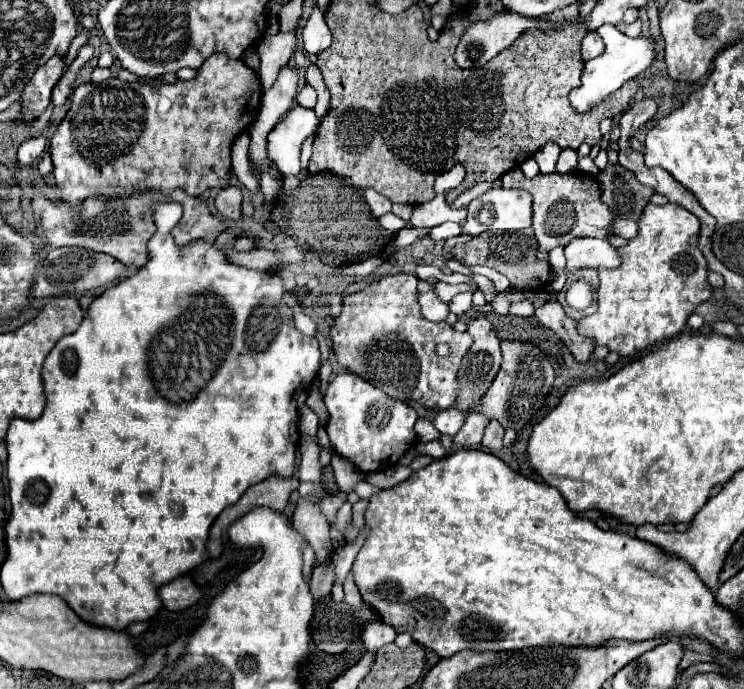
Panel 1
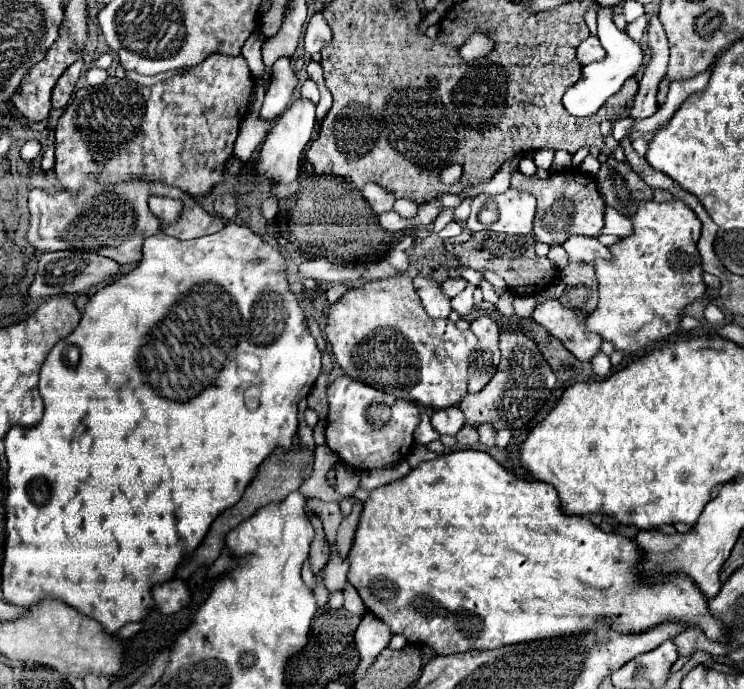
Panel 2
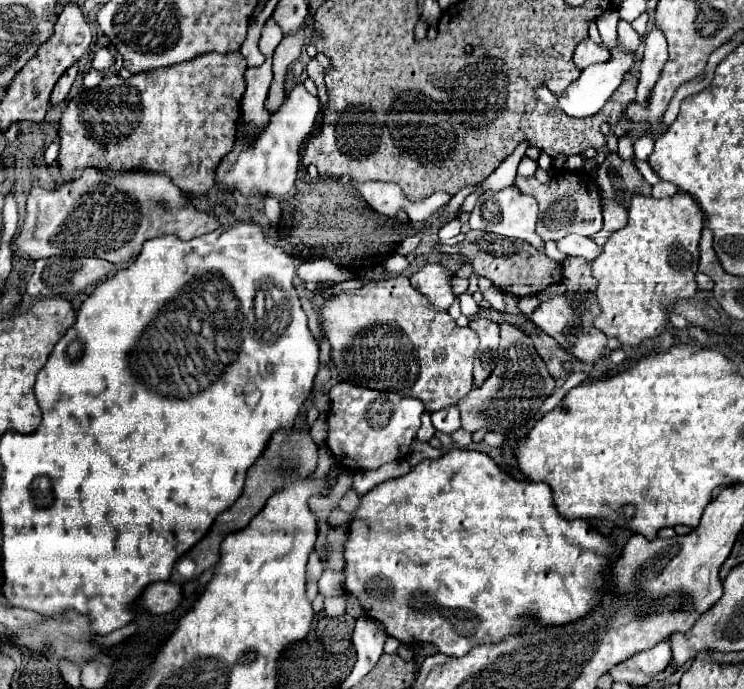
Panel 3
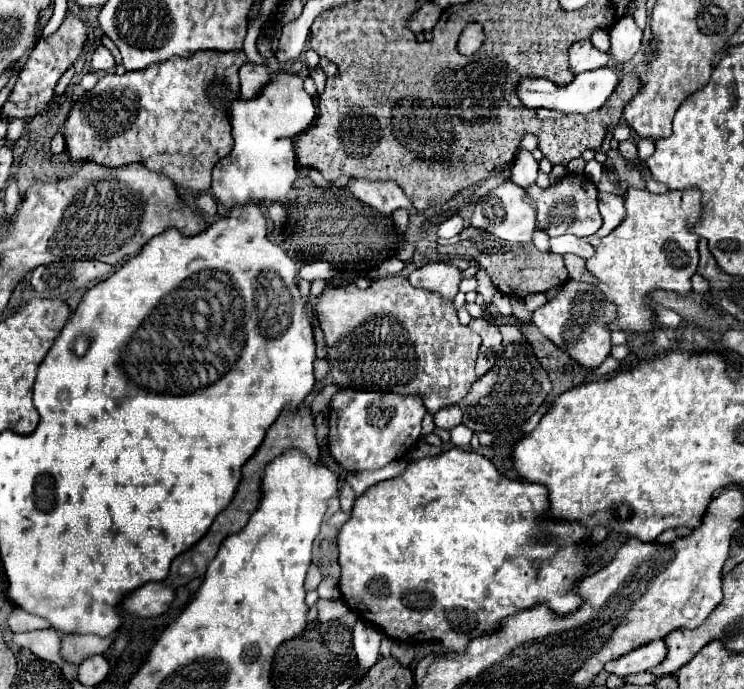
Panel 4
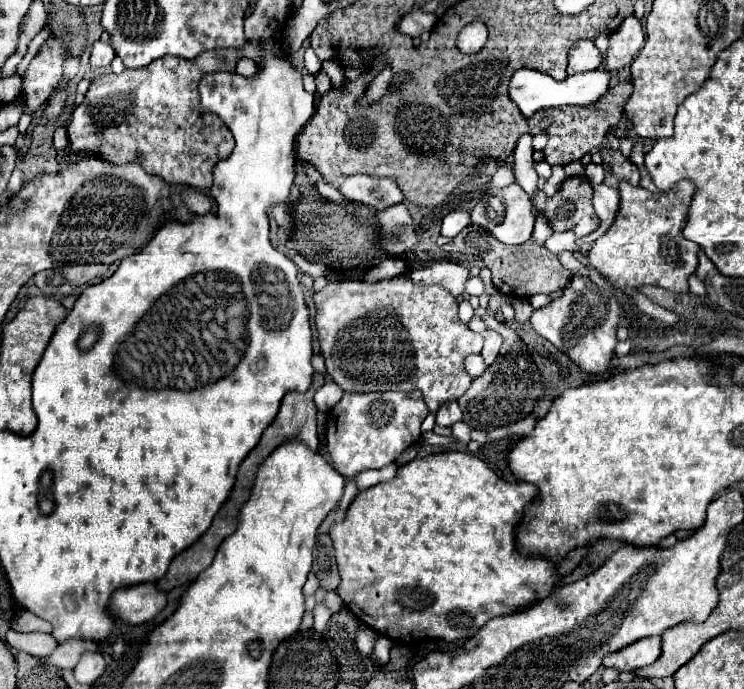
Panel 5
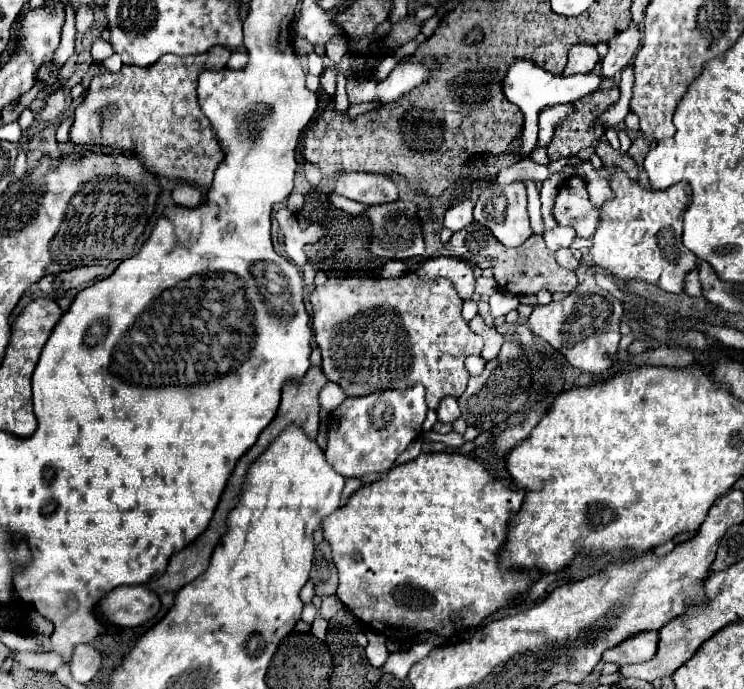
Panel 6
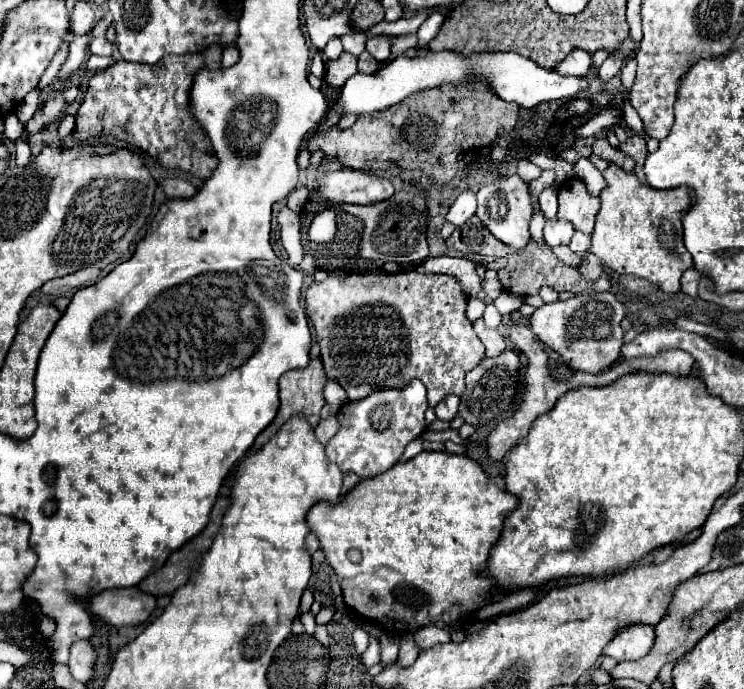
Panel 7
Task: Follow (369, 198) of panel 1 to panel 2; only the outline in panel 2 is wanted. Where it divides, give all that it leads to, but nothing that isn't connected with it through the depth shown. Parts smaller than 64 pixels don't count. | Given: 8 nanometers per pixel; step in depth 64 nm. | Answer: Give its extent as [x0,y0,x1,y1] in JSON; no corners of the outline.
[362,182,396,214]

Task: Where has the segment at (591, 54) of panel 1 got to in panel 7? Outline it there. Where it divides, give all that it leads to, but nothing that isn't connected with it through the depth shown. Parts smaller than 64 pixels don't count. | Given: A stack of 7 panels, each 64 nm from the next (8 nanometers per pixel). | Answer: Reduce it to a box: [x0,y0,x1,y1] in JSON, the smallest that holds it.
[554,50,592,76]

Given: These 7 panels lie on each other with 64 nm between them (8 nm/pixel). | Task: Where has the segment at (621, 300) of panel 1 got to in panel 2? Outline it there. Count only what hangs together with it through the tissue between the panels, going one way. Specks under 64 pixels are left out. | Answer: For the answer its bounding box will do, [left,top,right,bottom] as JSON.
[586,200,706,352]

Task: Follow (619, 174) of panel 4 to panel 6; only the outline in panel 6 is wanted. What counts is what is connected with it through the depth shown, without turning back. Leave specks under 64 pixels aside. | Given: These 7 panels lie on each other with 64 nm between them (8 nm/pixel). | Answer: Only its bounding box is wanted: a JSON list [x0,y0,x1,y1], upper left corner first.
[596,140,638,180]

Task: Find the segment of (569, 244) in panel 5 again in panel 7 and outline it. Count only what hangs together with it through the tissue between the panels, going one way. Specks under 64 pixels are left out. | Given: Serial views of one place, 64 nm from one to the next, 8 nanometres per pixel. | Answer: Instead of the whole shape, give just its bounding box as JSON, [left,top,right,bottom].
[544,218,574,246]

